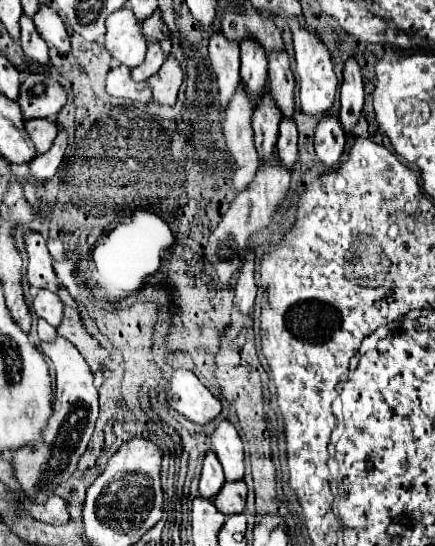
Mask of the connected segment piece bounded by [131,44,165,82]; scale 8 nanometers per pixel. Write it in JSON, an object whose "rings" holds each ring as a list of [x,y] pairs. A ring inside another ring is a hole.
{"rings":[[[151,44],[147,48],[147,56],[145,56],[143,64],[135,66],[131,70],[131,76],[135,78],[135,82],[143,82],[143,80],[151,78],[155,72],[159,72],[159,68],[161,68],[163,62],[165,62],[165,54],[163,54],[161,46],[159,44]]]}

